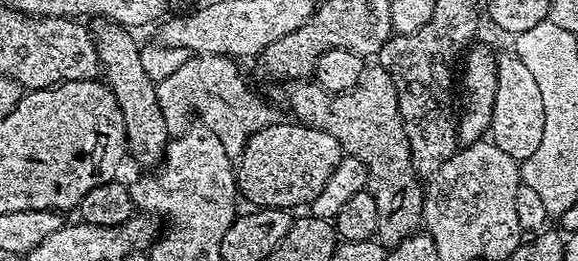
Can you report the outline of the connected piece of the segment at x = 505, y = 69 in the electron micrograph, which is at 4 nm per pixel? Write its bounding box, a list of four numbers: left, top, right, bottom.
[490,50,546,162]

